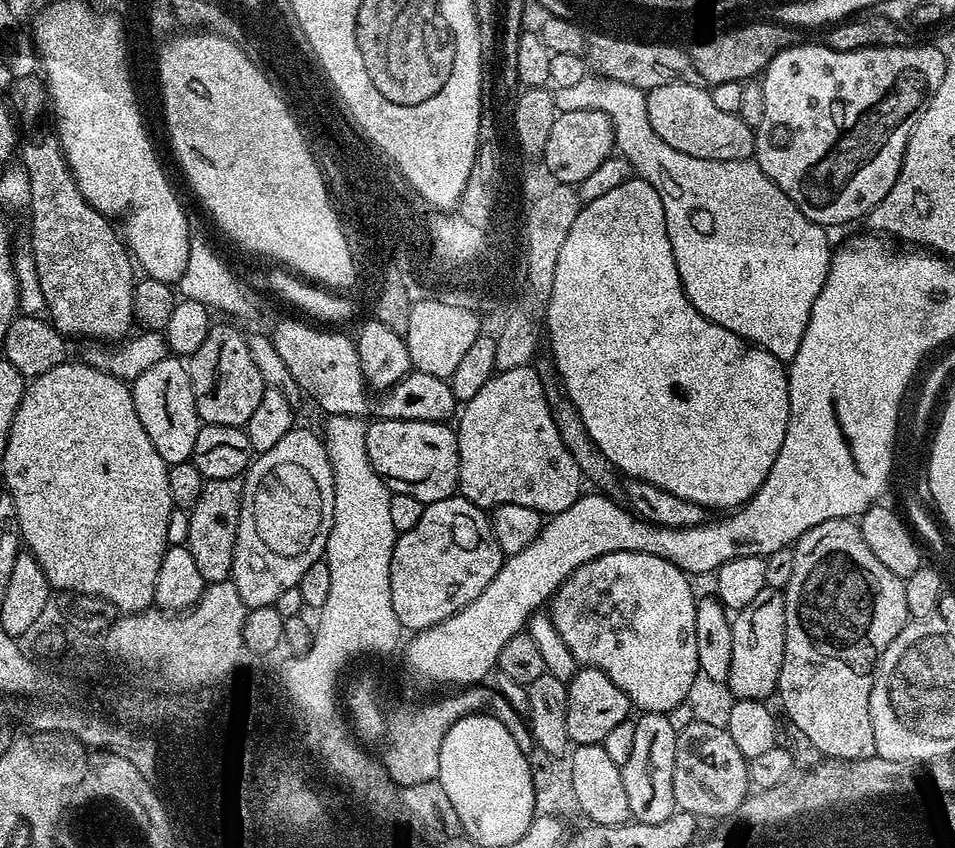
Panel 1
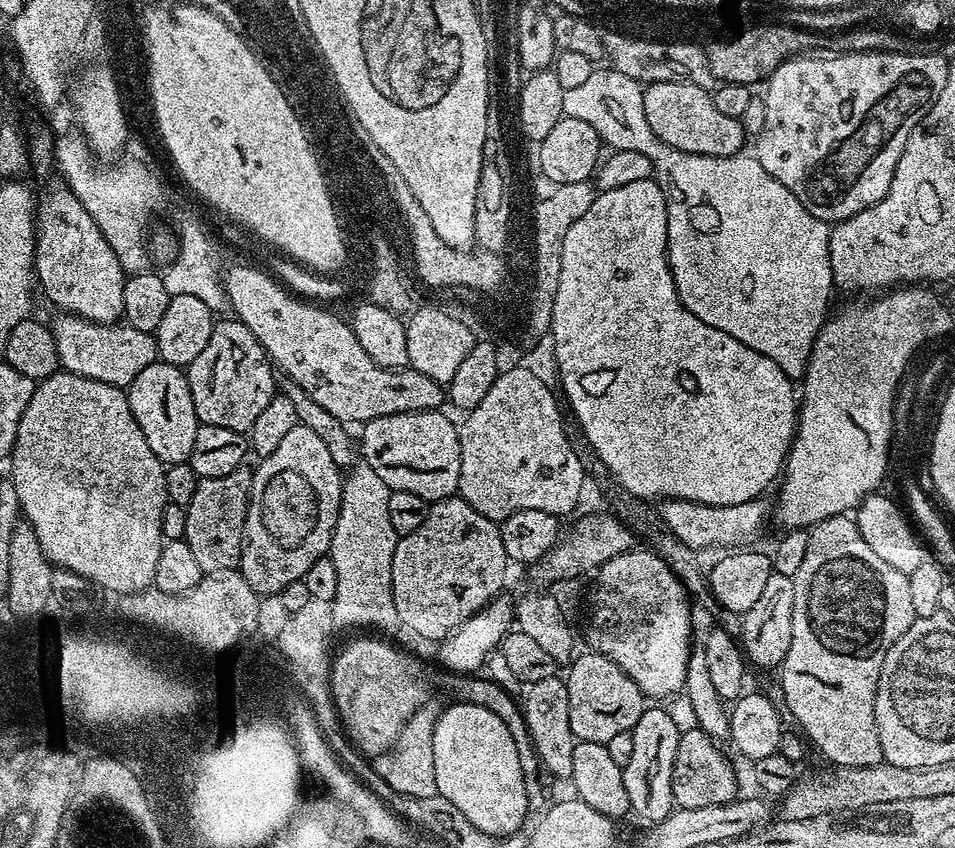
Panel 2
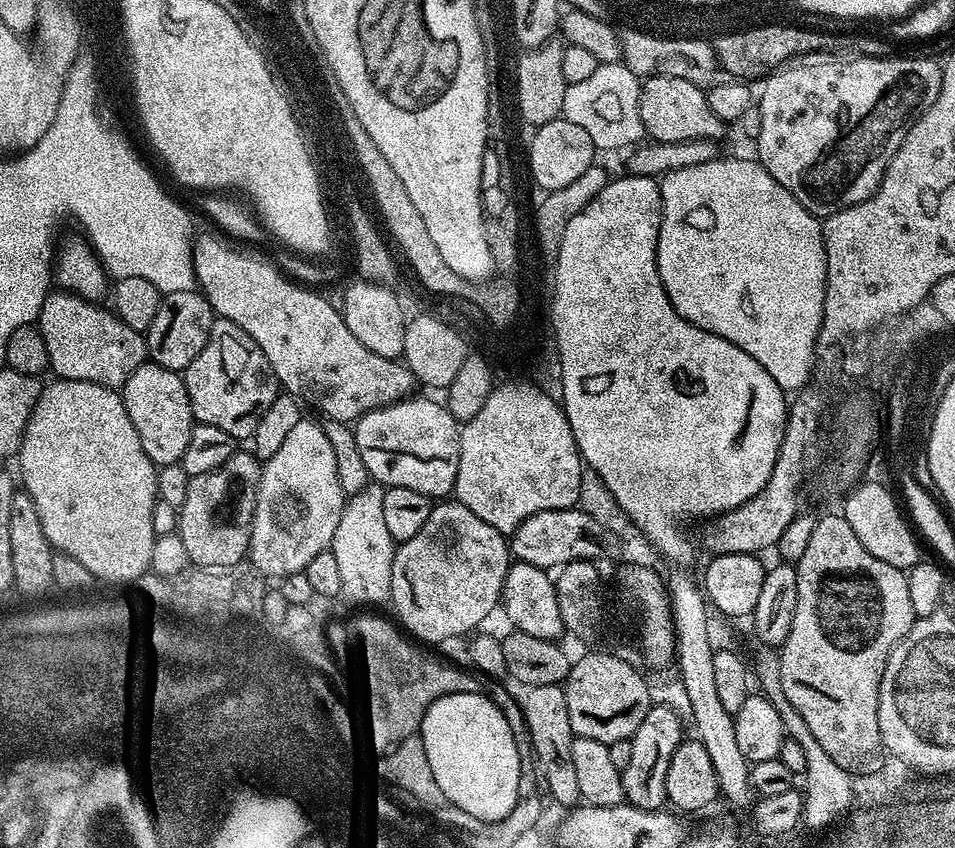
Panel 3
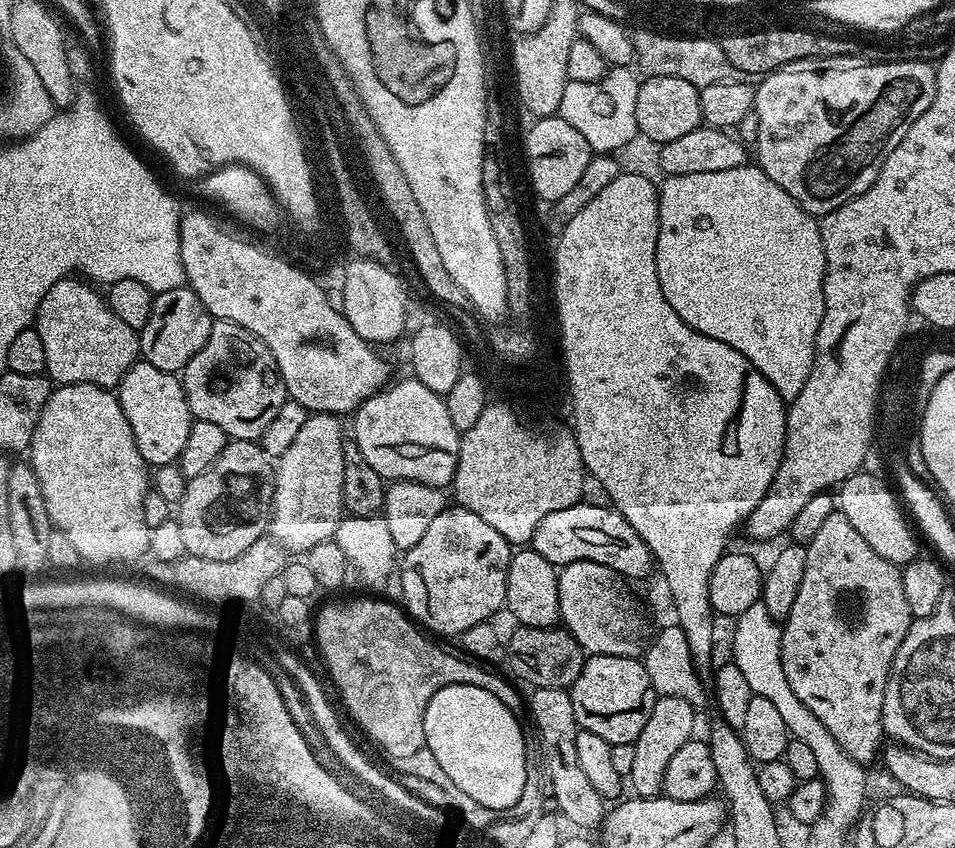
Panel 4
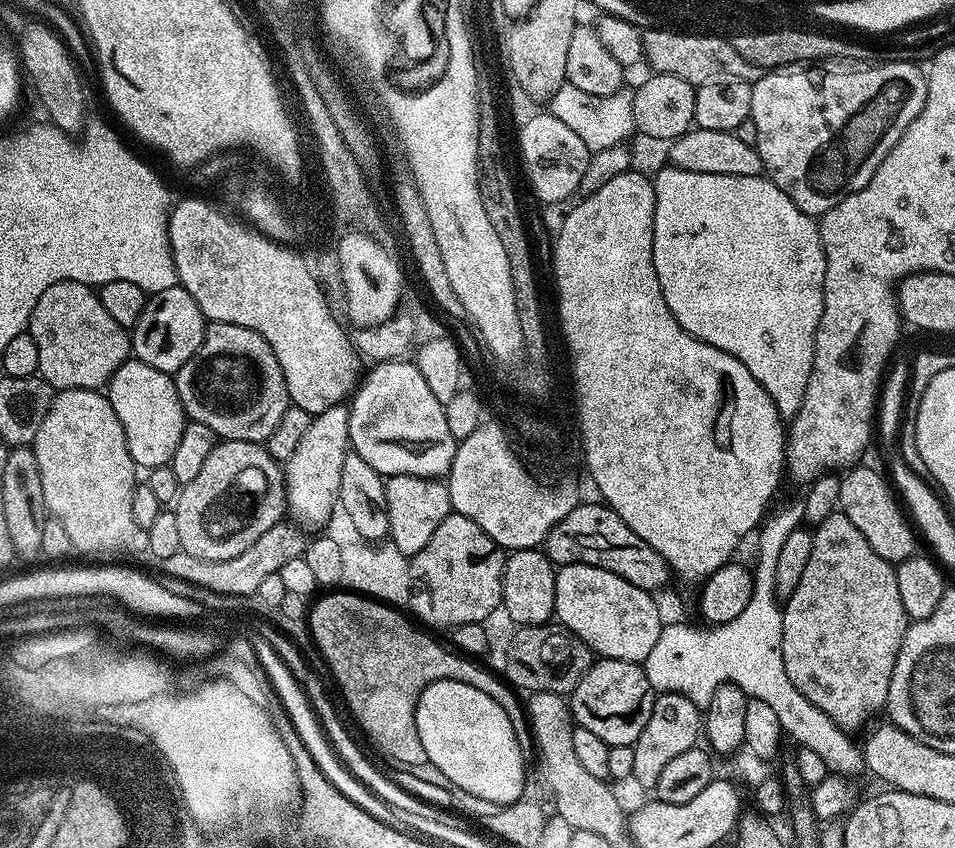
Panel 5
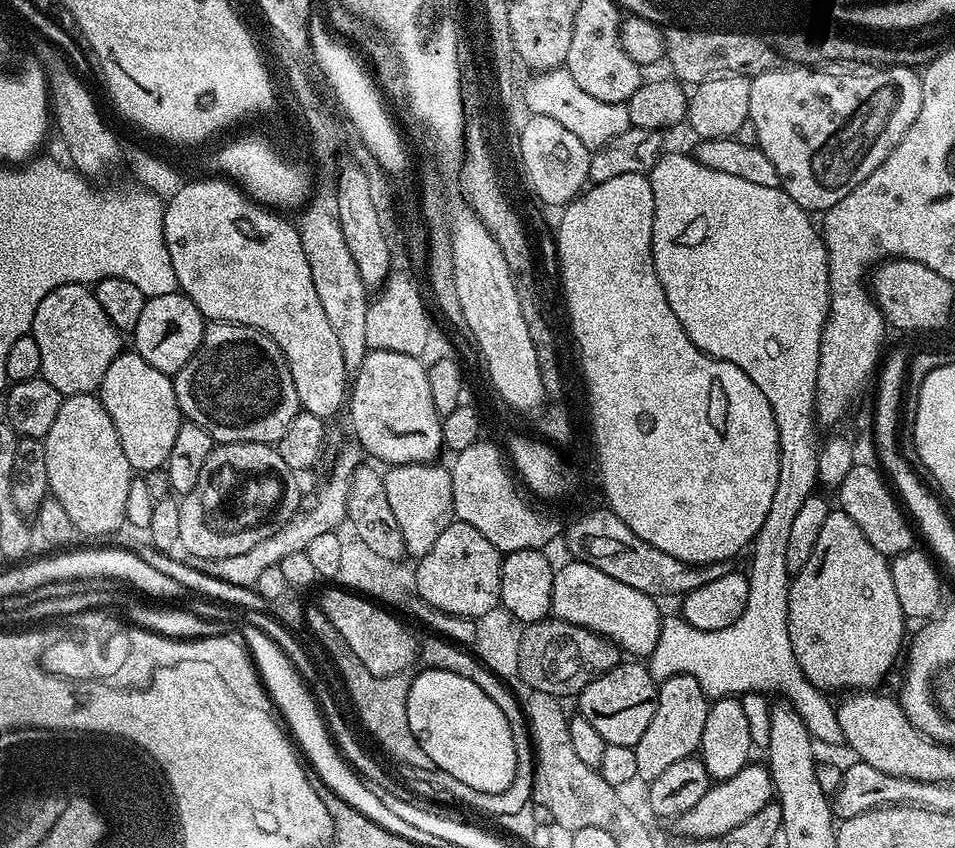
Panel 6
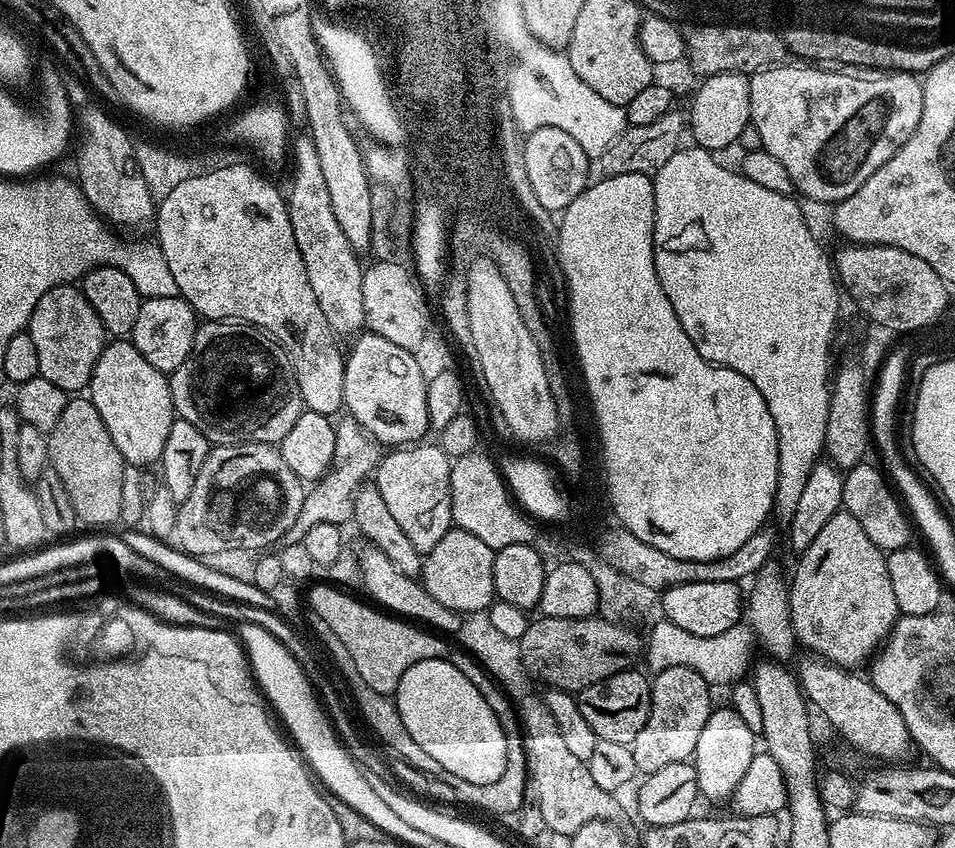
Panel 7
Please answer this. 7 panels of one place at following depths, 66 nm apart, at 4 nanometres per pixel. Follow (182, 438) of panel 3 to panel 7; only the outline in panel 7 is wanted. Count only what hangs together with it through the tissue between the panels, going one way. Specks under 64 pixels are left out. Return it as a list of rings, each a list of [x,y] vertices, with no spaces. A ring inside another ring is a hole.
[[[116,338],[105,343],[86,396],[94,410],[102,414],[102,422],[106,422],[106,430],[110,430],[110,438],[114,438],[114,446],[118,446],[125,464],[147,466],[159,461],[162,450],[166,450],[166,437],[170,435],[172,421],[177,419],[172,404],[172,386],[165,373],[142,358],[131,339]]]

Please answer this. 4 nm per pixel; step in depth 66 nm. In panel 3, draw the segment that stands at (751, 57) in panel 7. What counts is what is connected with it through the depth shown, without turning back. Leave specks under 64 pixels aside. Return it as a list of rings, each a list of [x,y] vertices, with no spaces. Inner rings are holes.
[[[639,32],[629,39],[620,41],[622,62],[636,76],[665,76],[666,78],[686,78],[686,82],[694,82],[694,86],[705,90],[714,86],[722,86],[722,82],[730,82],[734,77],[718,62],[716,49],[704,40],[687,40],[680,36],[675,40],[672,34],[653,34]]]

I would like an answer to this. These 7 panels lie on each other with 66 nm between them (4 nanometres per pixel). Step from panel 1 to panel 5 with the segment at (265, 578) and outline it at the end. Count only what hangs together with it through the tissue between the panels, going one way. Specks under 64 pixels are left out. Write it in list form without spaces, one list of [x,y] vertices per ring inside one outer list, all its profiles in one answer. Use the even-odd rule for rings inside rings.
[[[335,404],[329,410],[317,413],[302,436],[297,450],[285,461],[285,484],[287,486],[287,513],[300,526],[312,524],[323,527],[332,508],[338,501],[342,468],[350,451],[349,405]]]

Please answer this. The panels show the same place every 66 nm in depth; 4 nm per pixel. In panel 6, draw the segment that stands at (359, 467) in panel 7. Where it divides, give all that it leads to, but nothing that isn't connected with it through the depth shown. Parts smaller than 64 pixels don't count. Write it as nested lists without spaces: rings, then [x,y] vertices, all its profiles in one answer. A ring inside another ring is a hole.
[[[349,442],[340,448],[340,453],[336,456],[336,461],[332,464],[332,473],[325,478],[324,484],[317,486],[313,492],[305,491],[300,497],[300,508],[270,538],[262,538],[258,546],[246,550],[246,554],[234,554],[234,558],[198,558],[188,556],[187,564],[194,570],[202,571],[204,574],[212,575],[216,579],[225,580],[228,583],[237,584],[240,587],[252,588],[258,582],[258,578],[263,571],[270,566],[282,562],[286,554],[295,552],[306,552],[310,542],[318,538],[318,534],[334,532],[338,524],[344,517],[347,517],[346,494],[350,490],[350,478],[354,474],[356,467],[362,462],[362,449],[359,444]]]

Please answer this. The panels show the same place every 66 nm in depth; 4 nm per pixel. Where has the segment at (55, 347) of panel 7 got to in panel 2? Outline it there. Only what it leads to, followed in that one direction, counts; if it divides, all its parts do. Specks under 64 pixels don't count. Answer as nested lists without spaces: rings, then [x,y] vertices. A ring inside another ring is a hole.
[[[60,314],[57,317],[56,321],[51,321],[50,327],[54,334],[54,346],[58,346],[60,366],[65,372],[127,389],[134,378],[146,370],[146,366],[157,363],[156,338],[153,333],[134,330],[123,322],[99,324],[71,314]]]

